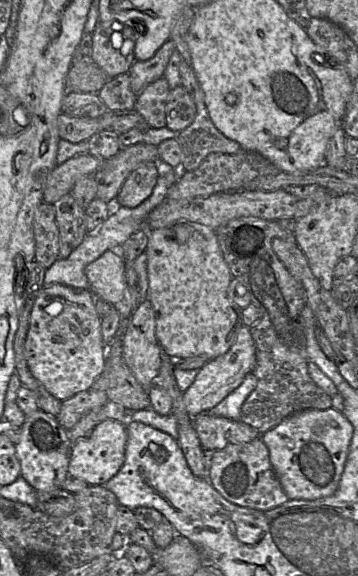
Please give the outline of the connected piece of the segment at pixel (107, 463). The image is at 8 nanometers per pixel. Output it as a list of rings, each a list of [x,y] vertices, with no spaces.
[[[106,419],[99,422],[89,436],[72,444],[69,456],[68,475],[85,481],[88,485],[104,485],[115,476],[125,461],[127,427],[124,422]]]

